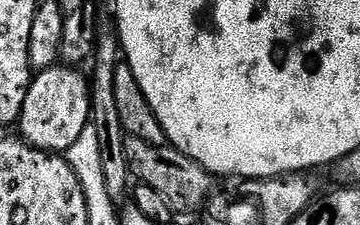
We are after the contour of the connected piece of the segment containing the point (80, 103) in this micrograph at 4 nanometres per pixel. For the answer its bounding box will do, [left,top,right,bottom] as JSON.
[16,68,92,155]

